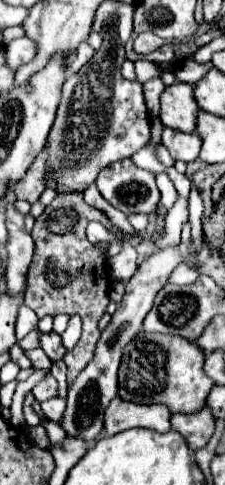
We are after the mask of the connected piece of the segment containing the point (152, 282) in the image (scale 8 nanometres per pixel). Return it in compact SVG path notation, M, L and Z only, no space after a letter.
M176 245L158 249L138 265L138 271L126 283L126 293L118 305L116 313L112 315L112 321L108 323L108 327L102 331L102 335L98 339L92 363L88 363L88 367L84 371L80 371L80 375L68 387L68 407L64 413L64 421L60 423L68 435L80 435L86 441L94 441L96 435L102 431L104 411L106 411L110 399L116 397L116 393L118 393L118 365L120 365L122 349L142 329L142 321L154 305L156 293L168 283L170 273L180 265L180 261L182 261L182 255Z

